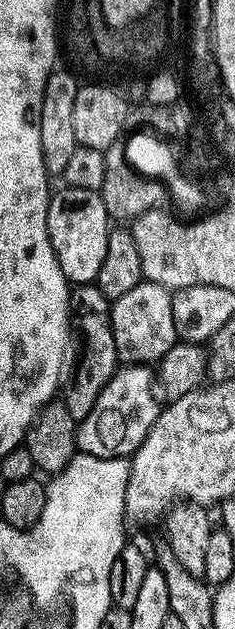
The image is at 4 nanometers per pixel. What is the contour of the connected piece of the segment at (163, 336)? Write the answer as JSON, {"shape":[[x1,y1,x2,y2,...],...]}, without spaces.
{"shape":[[144,280,112,303,109,315,118,363,130,366,156,364,163,355,171,352,179,340,175,332,175,316,171,316,172,303,173,294,166,286]]}

